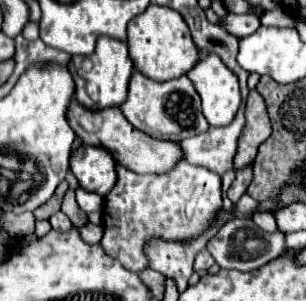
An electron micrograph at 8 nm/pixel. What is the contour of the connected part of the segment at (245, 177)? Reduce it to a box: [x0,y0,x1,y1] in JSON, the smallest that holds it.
[227,166,253,204]

